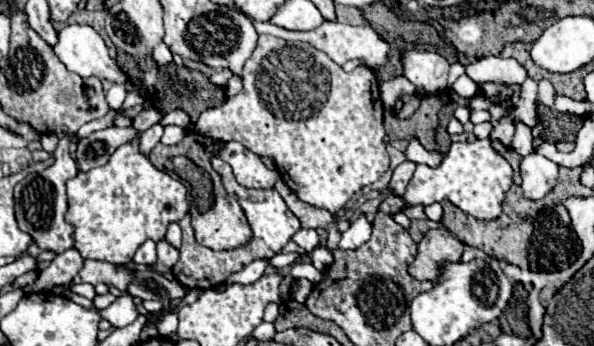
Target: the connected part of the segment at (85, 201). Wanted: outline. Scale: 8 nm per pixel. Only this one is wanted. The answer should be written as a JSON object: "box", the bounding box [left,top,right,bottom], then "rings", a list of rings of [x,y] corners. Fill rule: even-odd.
{"box":[67,139,187,263],"rings":[[[137,139],[131,145],[121,145],[107,165],[67,181],[67,221],[75,227],[75,247],[83,259],[101,259],[111,263],[127,263],[133,259],[137,245],[145,239],[159,241],[165,237],[167,225],[187,215],[187,189],[181,181],[155,169],[137,149]]]}

